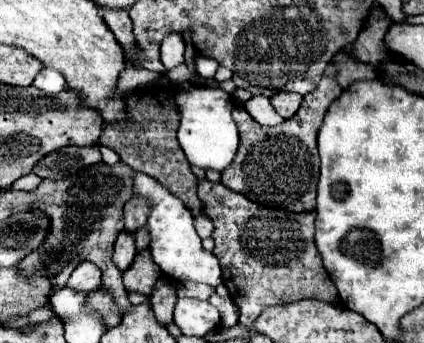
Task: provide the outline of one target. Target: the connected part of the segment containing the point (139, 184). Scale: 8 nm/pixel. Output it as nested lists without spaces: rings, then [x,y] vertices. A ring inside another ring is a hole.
[[[134,172],[132,174],[132,198],[144,198],[150,204],[150,216],[148,216],[148,234],[150,234],[150,246],[152,246],[152,260],[160,266],[160,270],[164,272],[164,276],[168,276],[172,282],[192,282],[205,283],[213,287],[217,287],[223,282],[222,274],[220,274],[220,264],[218,258],[202,248],[200,236],[192,224],[192,214],[190,210],[174,196],[170,194],[170,190],[166,186],[162,186],[160,182],[152,180],[152,176],[144,174],[144,172]]]

